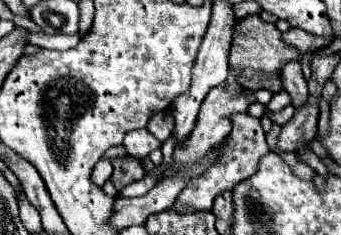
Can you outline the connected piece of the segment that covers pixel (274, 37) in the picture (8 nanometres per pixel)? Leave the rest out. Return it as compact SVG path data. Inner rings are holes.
M246 16L236 22L234 26L234 40L230 50L230 66L242 70L242 86L258 90L268 88L272 92L284 90L280 70L290 62L300 62L302 52L296 46L290 46L282 40L282 32L276 28L276 24L264 22L260 16Z

